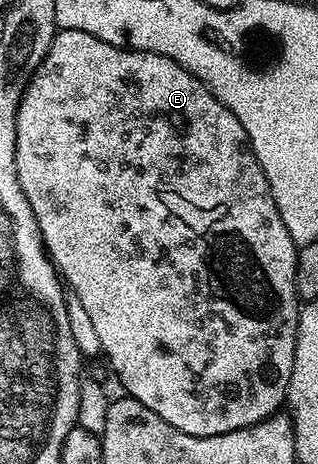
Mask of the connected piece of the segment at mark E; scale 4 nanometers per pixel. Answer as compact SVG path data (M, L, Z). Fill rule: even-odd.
M60 30L56 37L52 39L46 56L40 61L40 67L29 77L28 85L24 88L24 95L20 101L18 116L16 117L16 171L18 172L22 192L36 217L36 226L40 229L40 238L44 242L45 250L48 251L48 257L52 259L52 264L56 267L61 279L66 283L67 289L76 294L78 300L82 300L82 305L86 308L87 314L90 315L90 321L93 322L94 329L96 329L101 355L105 359L108 357L108 362L112 365L117 380L124 385L123 393L127 397L146 404L146 408L150 408L150 412L158 412L158 416L162 416L162 420L166 420L166 424L170 424L174 429L199 438L218 436L226 432L234 432L243 426L253 426L264 418L271 418L285 405L290 376L294 372L296 333L298 332L302 309L302 299L296 292L296 255L298 247L296 241L290 236L290 232L286 232L286 224L282 224L282 216L274 204L270 184L266 180L254 152L249 147L248 137L238 120L238 116L234 116L234 112L230 112L230 108L226 108L220 103L203 82L199 82L189 70L182 68L177 62L161 54L146 52L145 50L129 50L114 44L106 44L106 40L98 40L98 36L90 36L90 32Z

